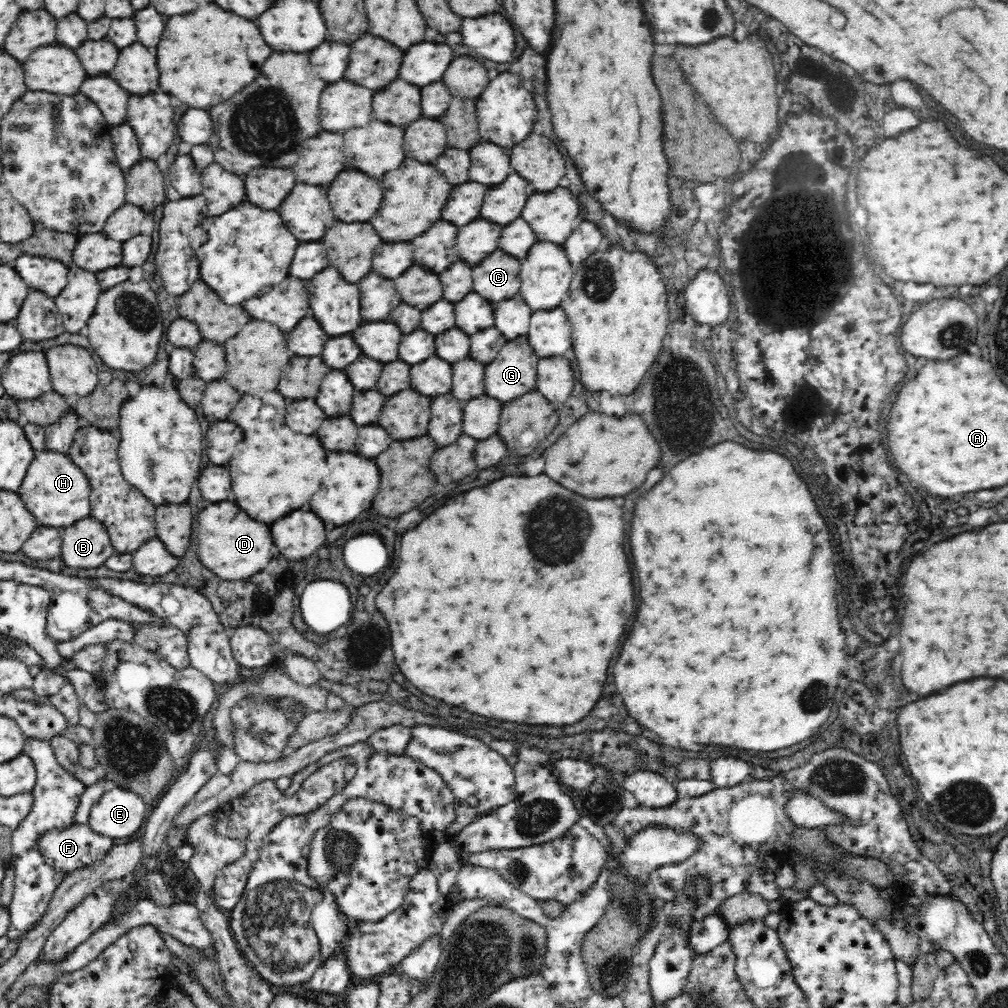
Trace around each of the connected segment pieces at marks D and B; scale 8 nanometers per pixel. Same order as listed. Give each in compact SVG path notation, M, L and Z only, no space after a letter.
M216 502L204 508L198 516L198 558L208 566L219 578L224 578L224 582L236 582L236 580L246 580L252 574L260 572L266 568L266 564L272 560L272 538L270 538L270 528L262 522L252 520L242 512L232 502Z
M94 518L78 520L62 530L61 558L69 568L94 570L116 552L107 529Z

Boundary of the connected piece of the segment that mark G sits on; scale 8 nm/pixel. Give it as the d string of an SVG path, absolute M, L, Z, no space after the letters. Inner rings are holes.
M527 335L507 340L498 356L485 365L485 394L500 403L510 403L535 390L539 359Z

